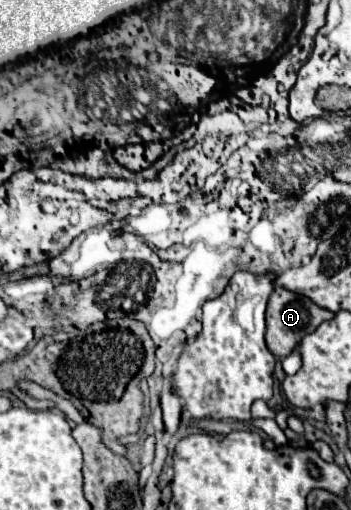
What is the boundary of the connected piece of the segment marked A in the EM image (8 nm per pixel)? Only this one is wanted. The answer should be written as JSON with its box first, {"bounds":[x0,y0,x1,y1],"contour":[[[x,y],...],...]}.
{"bounds":[267,288,335,358],"contour":[[[275,288],[273,294],[269,296],[269,304],[267,304],[267,348],[277,356],[277,358],[285,358],[287,354],[291,354],[295,350],[295,346],[301,342],[303,336],[311,334],[317,330],[317,326],[325,320],[331,320],[335,314],[331,310],[325,310],[321,306],[317,306],[311,298],[295,294],[287,288]]]}

